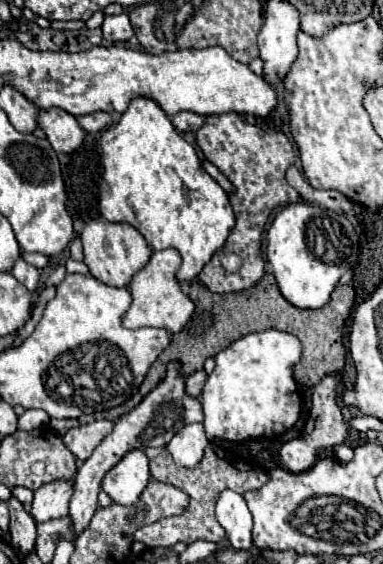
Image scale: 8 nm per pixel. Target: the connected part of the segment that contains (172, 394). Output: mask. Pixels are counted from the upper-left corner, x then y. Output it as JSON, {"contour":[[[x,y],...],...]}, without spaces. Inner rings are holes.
{"contour":[[[171,362],[167,368],[165,380],[151,390],[137,408],[127,412],[115,422],[113,432],[95,448],[89,460],[83,462],[83,466],[77,470],[75,478],[75,492],[69,502],[69,520],[71,520],[71,534],[79,536],[87,526],[89,520],[97,508],[97,494],[101,490],[103,476],[129,452],[135,448],[147,448],[147,446],[167,446],[167,442],[173,438],[177,430],[181,430],[185,424],[201,422],[201,404],[197,398],[185,396],[185,378],[179,374],[179,364]]]}

